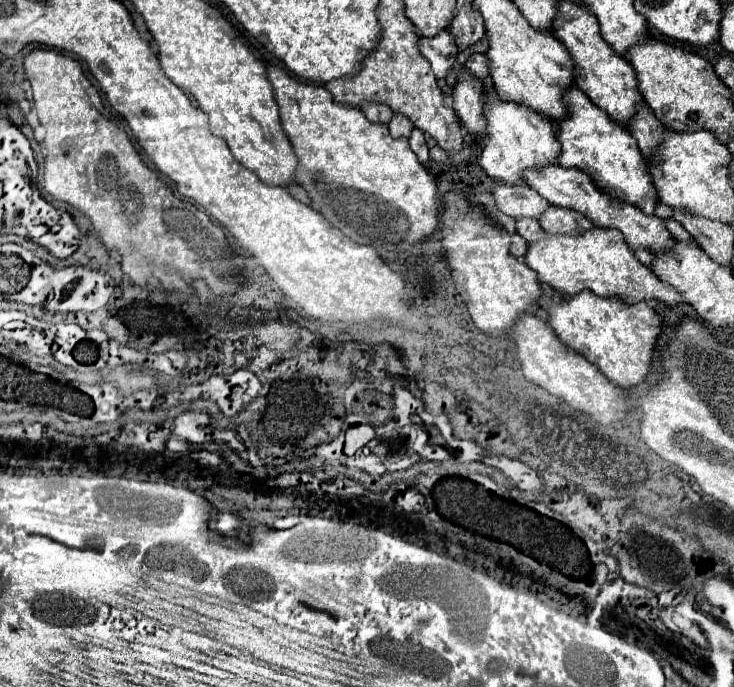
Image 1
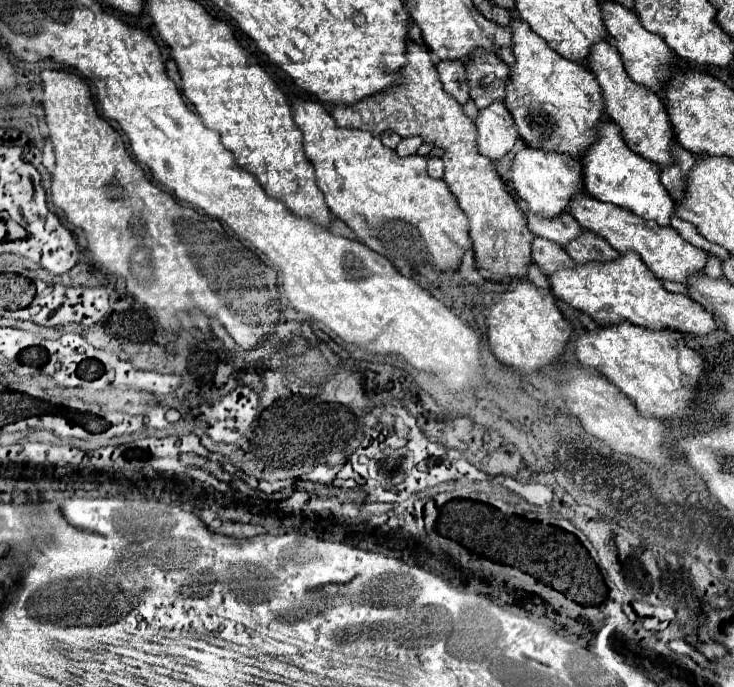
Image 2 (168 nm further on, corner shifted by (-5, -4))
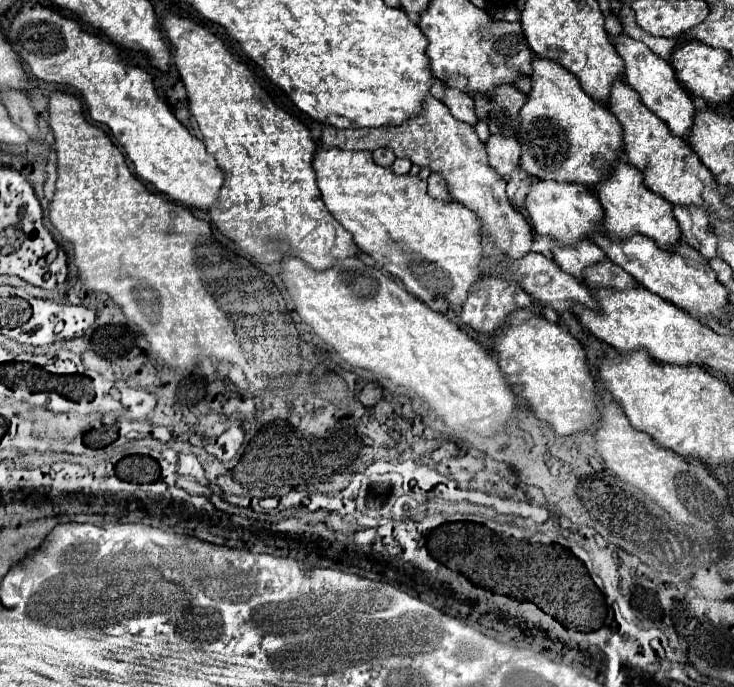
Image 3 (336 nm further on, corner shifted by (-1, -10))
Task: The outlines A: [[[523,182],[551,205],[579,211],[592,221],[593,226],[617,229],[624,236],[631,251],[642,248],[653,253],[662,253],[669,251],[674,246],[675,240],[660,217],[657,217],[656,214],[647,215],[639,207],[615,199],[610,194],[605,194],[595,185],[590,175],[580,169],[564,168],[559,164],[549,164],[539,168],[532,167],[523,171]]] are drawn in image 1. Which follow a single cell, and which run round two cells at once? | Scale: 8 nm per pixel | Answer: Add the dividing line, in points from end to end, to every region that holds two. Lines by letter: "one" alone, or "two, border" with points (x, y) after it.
A: one

